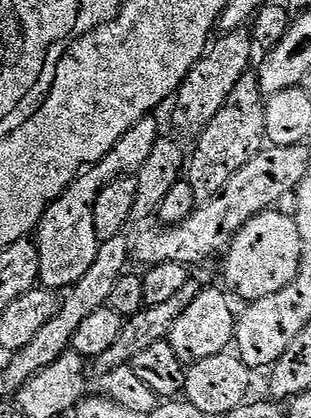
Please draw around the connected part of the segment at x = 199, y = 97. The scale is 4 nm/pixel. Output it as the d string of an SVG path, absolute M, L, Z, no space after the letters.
M248 30L225 32L221 40L211 45L204 57L190 70L190 74L182 82L179 92L174 97L176 109L172 112L172 120L180 132L189 132L192 138L199 137L204 127L222 110L226 98L230 98L230 90L238 86L244 76L249 75L254 51L253 33Z

